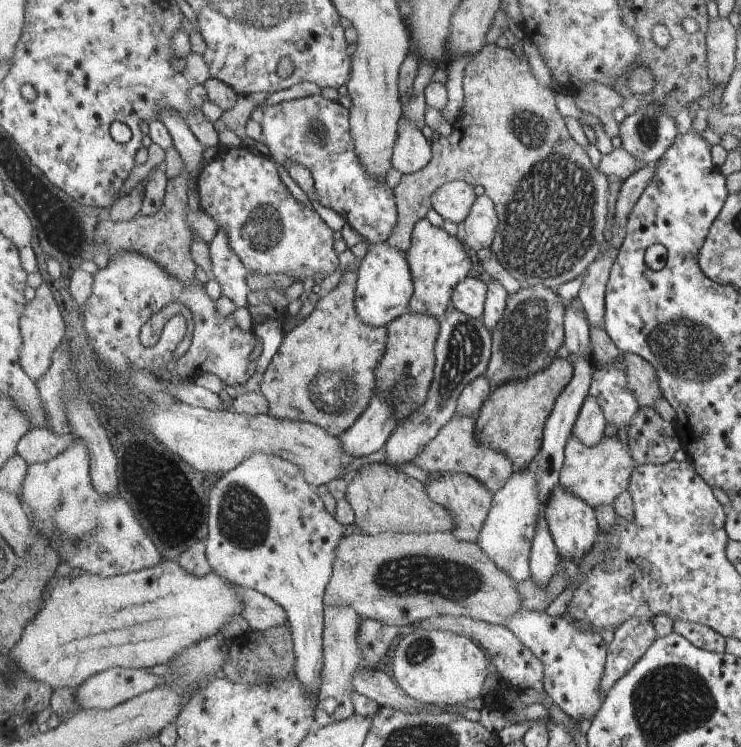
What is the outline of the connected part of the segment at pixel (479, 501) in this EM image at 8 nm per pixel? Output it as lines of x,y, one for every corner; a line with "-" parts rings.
465,473
427,474
427,490
431,500
443,505
456,520
454,536
460,541
478,542
482,528
492,509
494,494
486,484

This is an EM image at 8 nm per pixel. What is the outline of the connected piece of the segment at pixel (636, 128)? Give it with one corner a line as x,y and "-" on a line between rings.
644,99
643,103
636,108
636,112
627,116
619,126
622,146
646,165
660,161
680,133
675,115
665,111
661,104
652,99

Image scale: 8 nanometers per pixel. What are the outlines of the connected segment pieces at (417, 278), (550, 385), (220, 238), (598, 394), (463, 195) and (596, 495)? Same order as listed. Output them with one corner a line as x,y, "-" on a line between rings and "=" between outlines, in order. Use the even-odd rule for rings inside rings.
428,219
420,220
414,230
414,244
407,252
412,273
414,274
415,292
410,302
410,310
413,313
429,313
440,320
452,309
452,294
455,287
462,283
476,260
472,251
466,246
462,234
451,236
443,227
433,226
=
556,358
545,370
528,376
525,380
495,386
477,415
478,439
505,453
514,464
514,472
534,466
537,455
542,451
547,421
554,411
558,396
574,378
574,364
570,358
=
218,229
210,243
213,270
210,277
215,277
222,286
223,295
227,296
239,308
249,306
251,291
247,286
247,274
250,272
241,257
231,248
227,229
=
622,360
607,367
599,365
593,375
590,395
597,398
609,423
617,428
631,426
641,408
634,392
628,387
626,366
=
450,181
432,196
434,210
455,224
463,224
470,215
478,196
467,181
=
571,435
566,446
566,463
561,471
560,484
569,489
574,495
585,499
593,508
601,505
613,505
619,496
629,490
630,480
638,465
630,452
629,442
625,443
623,440
619,440
617,436
605,435
601,443
590,447
579,440
579,437

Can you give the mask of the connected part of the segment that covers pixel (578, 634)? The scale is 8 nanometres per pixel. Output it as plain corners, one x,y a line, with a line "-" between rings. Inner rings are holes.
523,610
511,616
506,622
506,627
510,628
519,637
519,640
522,640
522,643
541,659
544,664
541,687
545,688
554,703
570,716
572,724
580,725
585,731
602,710
609,692
609,690
605,692
602,684
603,679
606,678
608,644
603,642
599,633
579,630
574,625
574,621
568,618
568,612
559,618
551,618
549,614
546,614
546,611

